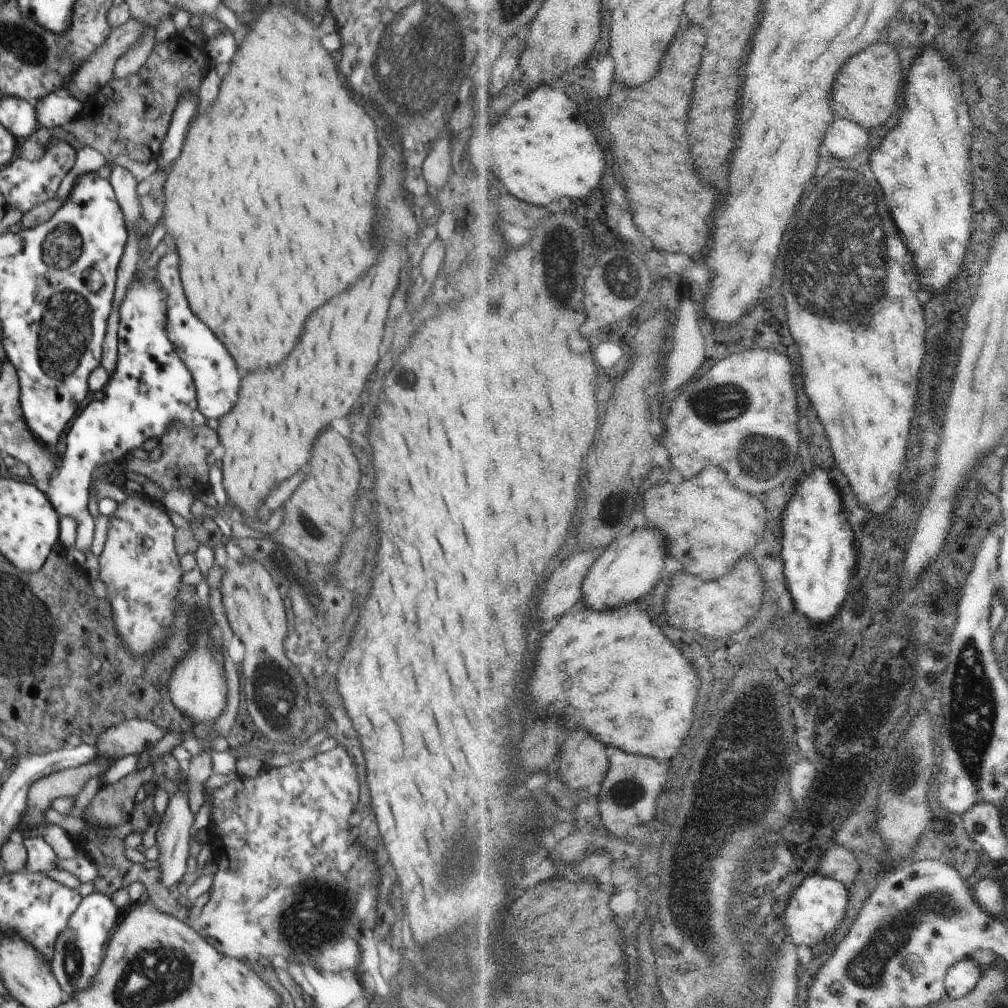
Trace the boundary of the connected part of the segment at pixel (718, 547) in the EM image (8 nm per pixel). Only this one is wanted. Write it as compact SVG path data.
M710 465L698 476L690 480L684 480L679 484L662 483L649 489L641 500L646 500L647 524L652 529L660 529L668 540L668 552L676 560L684 564L684 568L692 574L702 577L704 580L713 581L730 574L736 566L736 562L748 554L748 550L754 550L760 540L764 538L766 524L768 524L768 510L762 500L752 496L750 492L742 492L740 488L734 488L730 484L729 474Z

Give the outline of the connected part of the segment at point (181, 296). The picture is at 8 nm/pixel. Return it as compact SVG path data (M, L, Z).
M175 251L162 256L157 264L157 282L165 296L167 304L165 331L176 354L182 359L192 375L197 405L201 413L208 418L219 419L224 416L238 400L240 374L236 362L226 350L226 346L208 330L208 326L190 310L182 284L180 284L178 254Z

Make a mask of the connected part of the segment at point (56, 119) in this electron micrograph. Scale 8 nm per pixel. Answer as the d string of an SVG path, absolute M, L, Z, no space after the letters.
M51 92L34 103L36 118L40 126L47 129L74 121L82 110L82 102L63 92Z

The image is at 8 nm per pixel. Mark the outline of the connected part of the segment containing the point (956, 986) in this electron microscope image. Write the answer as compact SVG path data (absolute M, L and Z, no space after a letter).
M964 958L948 970L945 977L945 997L951 1001L965 997L974 990L981 972L974 960Z

